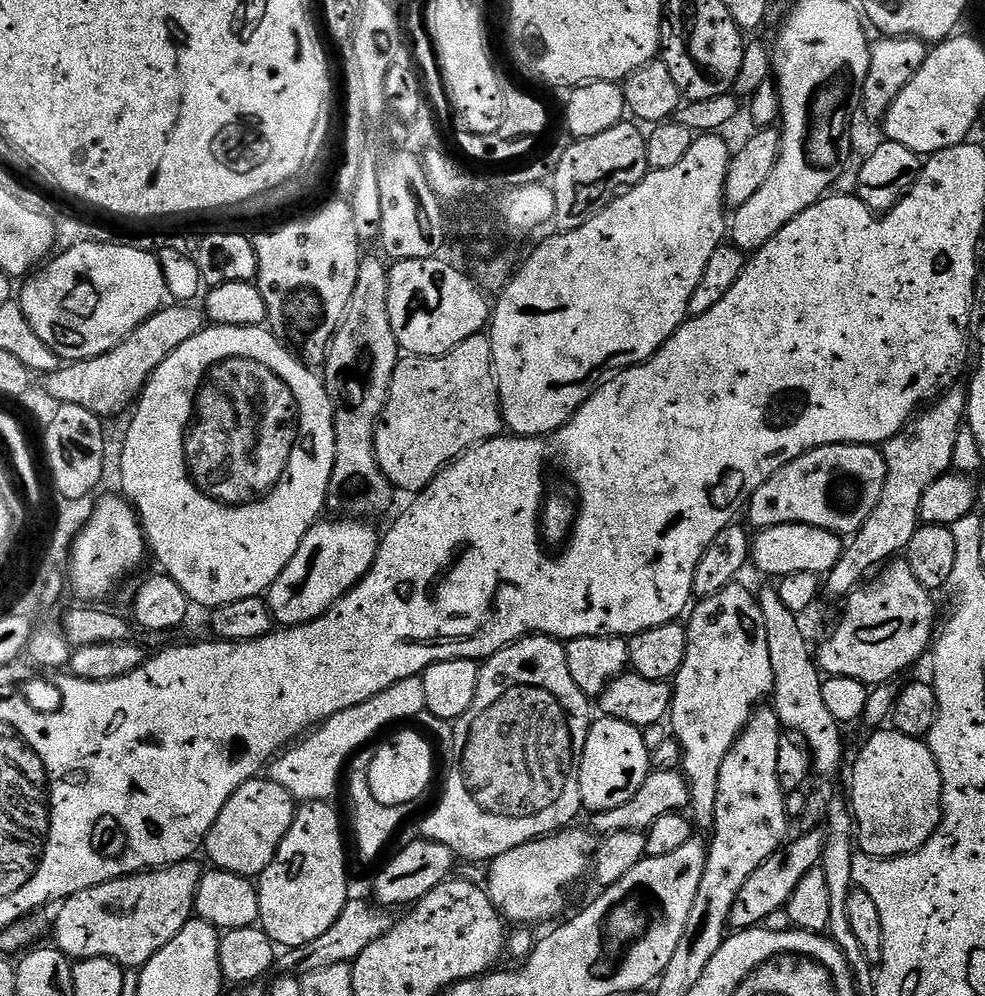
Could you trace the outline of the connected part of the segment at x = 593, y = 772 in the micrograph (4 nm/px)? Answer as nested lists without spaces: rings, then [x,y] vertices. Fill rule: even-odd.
[[[600,718],[588,731],[584,752],[580,755],[580,803],[589,813],[602,810],[614,810],[614,806],[622,806],[622,802],[630,802],[638,790],[642,790],[642,782],[646,782],[650,771],[650,749],[644,741],[641,729],[633,724]]]

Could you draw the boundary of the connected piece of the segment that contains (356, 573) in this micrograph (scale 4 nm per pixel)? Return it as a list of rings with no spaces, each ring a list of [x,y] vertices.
[[[321,519],[308,531],[306,538],[302,538],[302,546],[298,546],[298,554],[294,554],[294,558],[290,558],[286,570],[282,570],[282,574],[278,574],[278,578],[266,593],[268,609],[272,611],[272,619],[277,625],[309,624],[311,620],[317,620],[368,573],[370,566],[374,566],[380,549],[381,533],[379,531],[376,533],[372,529],[373,525],[363,520],[328,519],[332,520]]]

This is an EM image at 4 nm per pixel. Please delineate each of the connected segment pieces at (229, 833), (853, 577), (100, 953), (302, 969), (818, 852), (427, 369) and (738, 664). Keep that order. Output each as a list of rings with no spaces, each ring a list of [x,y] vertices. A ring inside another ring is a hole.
[[[267,778],[247,780],[222,806],[222,814],[208,831],[208,839],[204,841],[203,851],[213,860],[215,867],[221,872],[238,874],[249,878],[259,878],[274,862],[278,854],[278,846],[282,846],[282,838],[290,830],[296,817],[297,801],[278,782]]]
[[[953,386],[931,401],[919,414],[913,415],[904,429],[883,445],[886,480],[882,486],[882,496],[878,498],[878,504],[874,506],[870,518],[866,518],[855,536],[847,541],[842,558],[838,558],[838,566],[827,573],[827,595],[829,592],[832,596],[846,598],[865,583],[864,575],[871,568],[879,569],[887,565],[908,549],[910,538],[914,538],[921,523],[922,494],[926,494],[931,484],[953,467],[954,442],[960,429],[965,427],[967,410],[968,397],[965,389]]]
[[[195,859],[183,860],[170,864],[167,868],[137,872],[135,876],[124,876],[120,880],[111,880],[105,884],[94,886],[90,890],[82,890],[69,896],[59,905],[60,913],[56,916],[56,925],[52,932],[56,935],[55,947],[73,961],[92,958],[112,959],[128,970],[143,968],[186,922],[193,919],[196,906],[196,891],[200,885],[202,868],[196,865]]]
[[[349,899],[342,914],[338,914],[338,922],[334,922],[334,926],[330,926],[330,930],[326,930],[326,934],[322,934],[322,938],[318,938],[314,942],[306,942],[306,946],[287,949],[279,957],[279,971],[303,978],[309,976],[314,970],[322,970],[326,966],[351,965],[352,961],[358,958],[358,954],[362,954],[362,950],[366,950],[366,946],[370,946],[370,942],[382,938],[382,934],[391,930],[394,916],[388,912],[391,911],[385,910],[375,903],[367,904],[364,900]]]
[[[820,830],[797,835],[796,841],[793,839],[785,843],[779,852],[766,858],[766,862],[762,862],[762,866],[750,874],[746,886],[738,890],[738,898],[734,898],[732,907],[731,927],[736,930],[759,928],[770,914],[779,908],[787,909],[790,894],[794,894],[798,882],[802,882],[802,878],[819,865],[824,853],[824,837],[825,833]]]
[[[484,334],[471,336],[444,356],[401,355],[392,382],[387,385],[386,399],[379,416],[380,420],[375,421],[374,450],[382,474],[392,483],[393,489],[400,491],[401,488],[404,492],[412,492],[411,494],[423,492],[425,486],[447,464],[482,441],[492,440],[505,431],[504,418],[500,414],[496,369],[492,366],[491,339]]]
[[[734,582],[718,590],[718,594],[703,597],[699,603],[691,609],[687,617],[689,620],[686,620],[688,630],[686,658],[674,677],[670,732],[680,743],[684,755],[682,771],[688,780],[691,815],[699,827],[701,824],[705,830],[708,830],[712,828],[714,822],[714,802],[718,794],[718,774],[722,762],[726,754],[730,754],[734,742],[748,725],[748,720],[758,705],[771,697],[774,670],[770,670],[770,646],[766,642],[766,622],[762,618],[762,610],[754,592],[752,596],[750,589],[743,588],[740,582]]]

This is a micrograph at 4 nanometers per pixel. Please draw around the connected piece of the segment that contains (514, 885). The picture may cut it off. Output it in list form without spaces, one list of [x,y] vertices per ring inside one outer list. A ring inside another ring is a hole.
[[[576,827],[543,836],[541,840],[531,840],[514,850],[506,850],[506,854],[487,865],[486,891],[505,921],[512,923],[513,920],[516,926],[533,926],[539,920],[548,920],[563,910],[560,888],[568,888],[575,880],[586,876],[590,868],[590,853],[594,848],[593,841],[588,841],[589,833]]]

